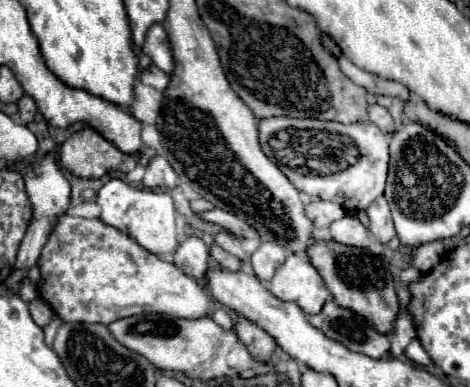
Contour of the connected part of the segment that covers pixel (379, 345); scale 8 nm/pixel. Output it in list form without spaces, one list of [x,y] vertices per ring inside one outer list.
[[[334,300],[326,302],[316,316],[310,316],[310,322],[328,338],[346,344],[354,352],[362,352],[370,358],[384,358],[390,354],[388,334],[380,334],[364,316],[340,308]]]

